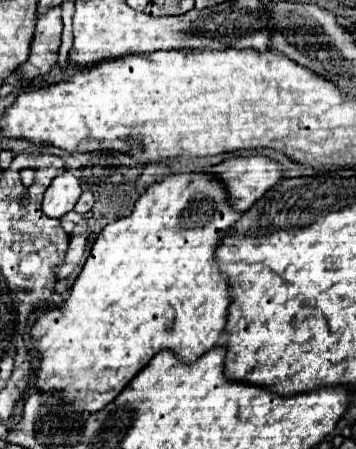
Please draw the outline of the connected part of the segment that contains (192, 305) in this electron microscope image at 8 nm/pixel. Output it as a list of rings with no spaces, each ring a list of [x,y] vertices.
[[[177,173],[177,175],[167,175],[163,177],[163,181],[153,183],[135,203],[135,209],[129,217],[113,221],[109,225],[105,225],[99,233],[99,237],[95,239],[91,253],[79,273],[79,277],[73,281],[71,289],[69,289],[69,297],[53,311],[43,313],[35,325],[31,327],[31,337],[33,337],[33,347],[39,351],[39,367],[35,371],[35,387],[41,393],[61,393],[61,399],[65,403],[79,403],[83,413],[95,413],[99,409],[103,409],[107,403],[111,403],[127,385],[129,381],[159,353],[159,351],[173,351],[179,361],[183,363],[193,363],[197,361],[203,353],[207,353],[209,349],[213,349],[217,345],[217,341],[221,339],[221,333],[225,329],[225,321],[227,321],[227,307],[229,307],[229,287],[225,283],[225,279],[221,277],[221,273],[217,271],[213,253],[219,245],[219,239],[227,233],[229,225],[233,225],[237,219],[241,217],[241,213],[233,211],[227,199],[227,191],[223,189],[221,181],[205,175],[205,173]]]

